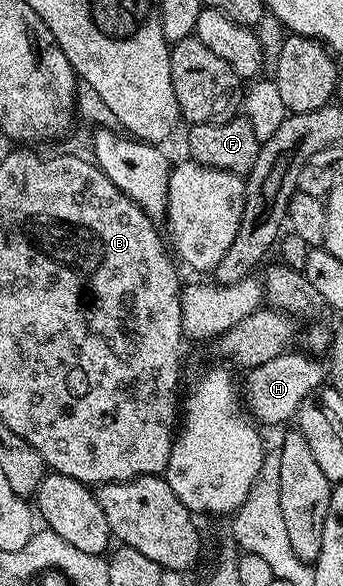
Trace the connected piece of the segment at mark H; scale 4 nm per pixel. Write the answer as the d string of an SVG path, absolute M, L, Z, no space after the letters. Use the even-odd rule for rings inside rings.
M284 351L276 358L272 358L272 362L264 362L245 373L244 404L259 425L282 424L289 416L291 419L297 413L300 402L304 402L304 398L308 398L310 393L317 392L323 387L327 379L327 369L323 361L322 364L318 361L321 359L305 351L302 351L303 353L294 351Z

